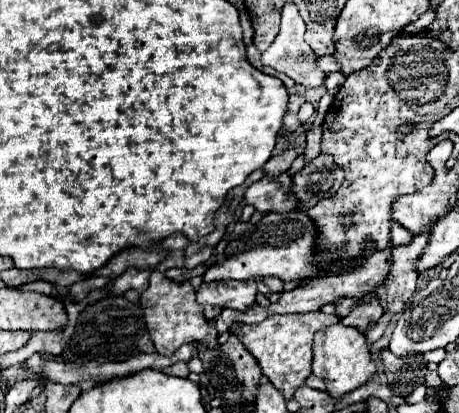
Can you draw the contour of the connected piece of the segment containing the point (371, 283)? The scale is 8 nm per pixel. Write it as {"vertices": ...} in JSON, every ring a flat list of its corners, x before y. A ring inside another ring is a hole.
{"vertices":[[376,251,372,253,368,259,364,259,364,263,360,267,356,267,354,271,346,271,346,273,340,273,340,275,328,275,326,279,314,279,314,281,308,281,308,283,302,283,302,285,296,285,292,291,286,291,276,303,272,303,270,307,260,307,260,305,254,305,250,311,242,313,242,311,232,311,232,309,224,309,220,313,220,317,214,321,216,329,220,331,218,335,218,345,224,344,230,336,230,325,234,321,240,321,240,323,258,323,258,321,264,321,272,315,280,315,280,313,304,313,304,311,316,311,320,309,324,303,332,303,334,299,338,297,360,297,364,295,366,291,372,291,376,289,378,283,382,283,386,279,386,275,390,273,390,265,392,265,392,259,390,259,390,253,388,251]]}

